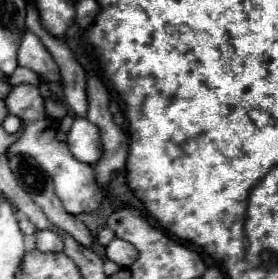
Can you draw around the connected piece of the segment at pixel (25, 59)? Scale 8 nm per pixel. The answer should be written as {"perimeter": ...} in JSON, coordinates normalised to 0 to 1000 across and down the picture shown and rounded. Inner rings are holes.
{"perimeter":[[[94,115],[79,136],[79,158],[65,172],[65,229],[122,251],[144,280],[173,294],[216,294],[216,251],[194,208],[173,194],[173,179],[115,115]],[[173,208],[180,208],[180,258],[173,258]]]}

